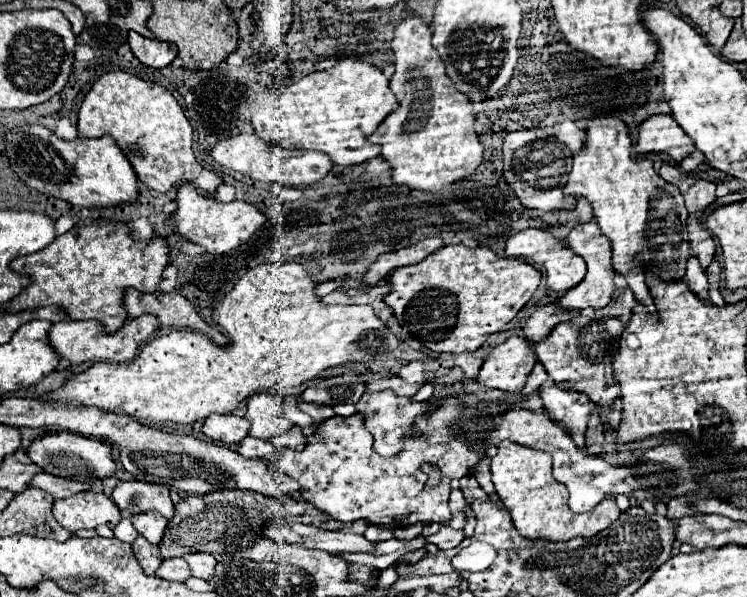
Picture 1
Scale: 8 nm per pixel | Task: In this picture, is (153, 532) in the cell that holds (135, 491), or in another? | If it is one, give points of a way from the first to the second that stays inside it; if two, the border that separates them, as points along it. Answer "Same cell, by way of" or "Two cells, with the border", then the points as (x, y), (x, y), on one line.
Two cells, with the border (130, 517), (136, 516), (137, 514), (144, 514), (147, 512), (157, 511), (160, 512), (160, 515), (163, 515), (168, 521)

